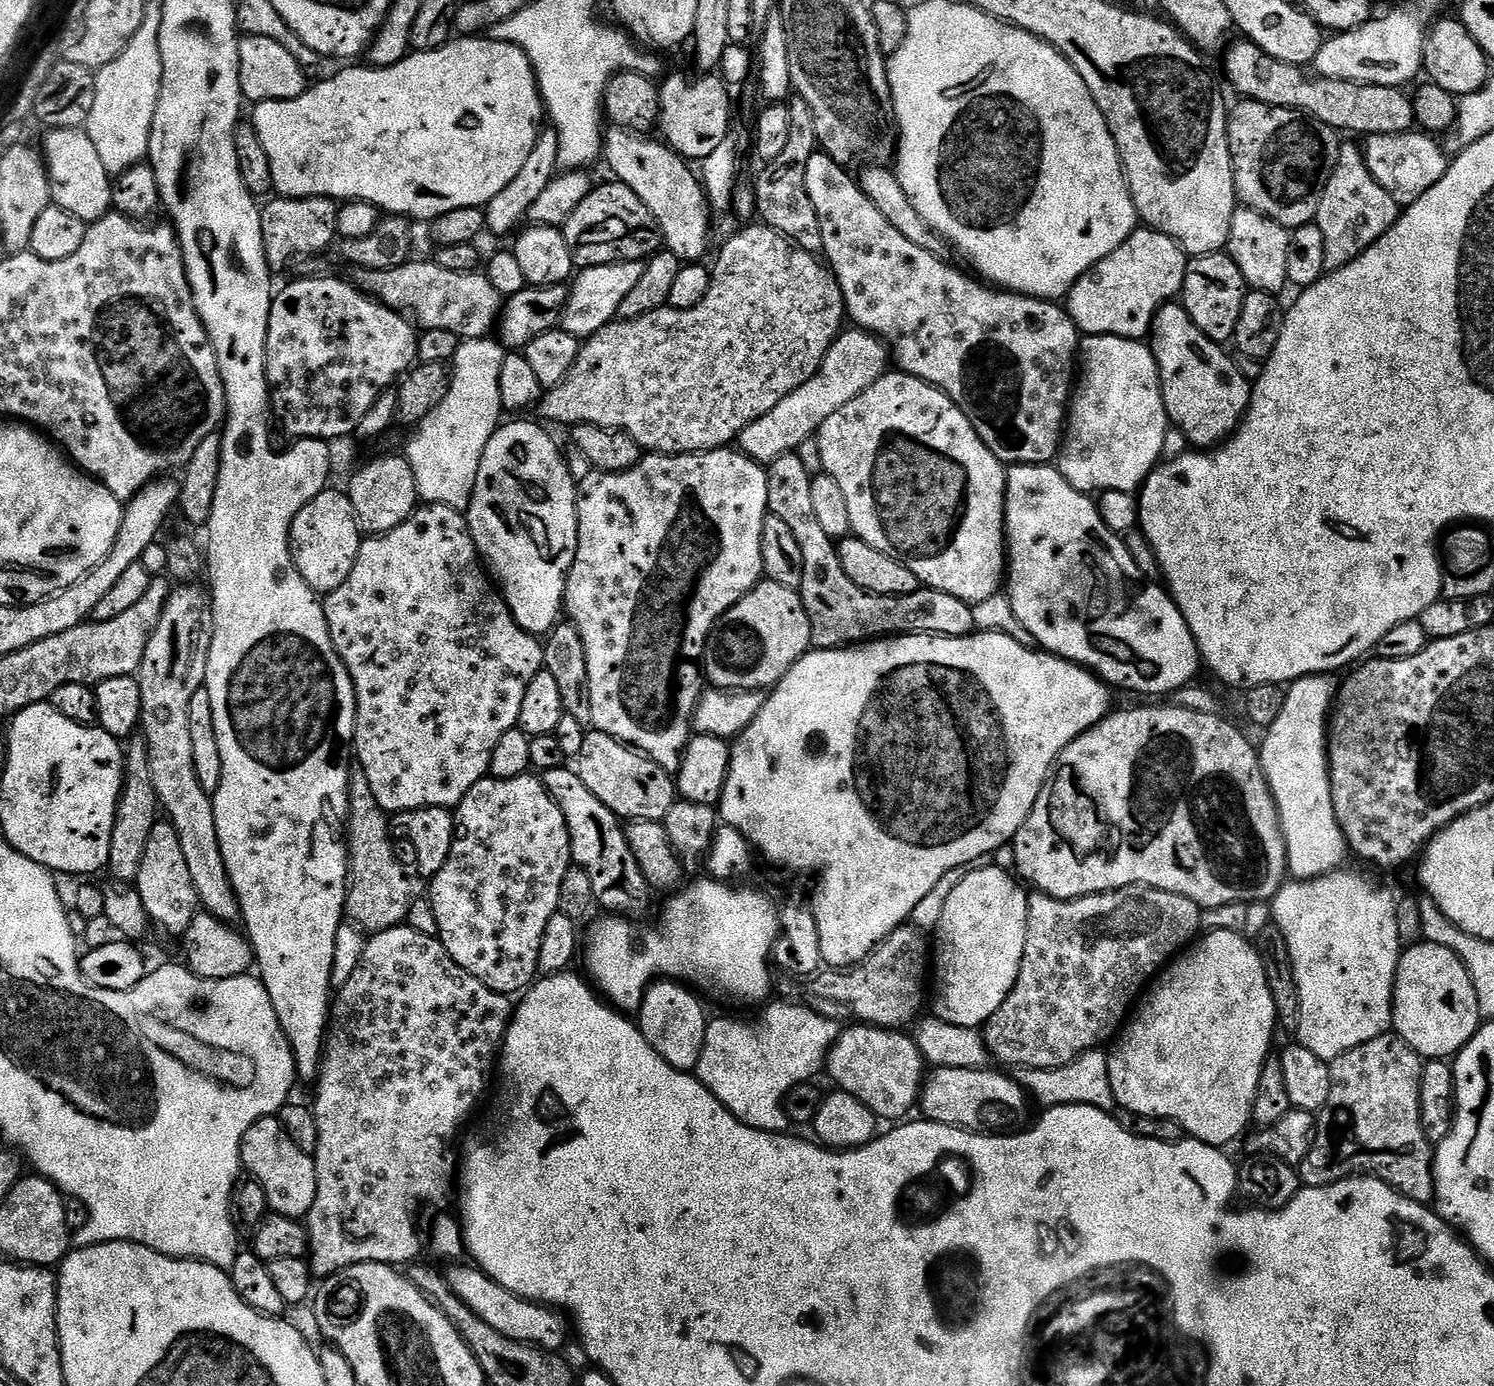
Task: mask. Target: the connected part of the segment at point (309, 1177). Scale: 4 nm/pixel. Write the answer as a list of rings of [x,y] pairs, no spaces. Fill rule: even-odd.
[[[279,1117],[260,1119],[246,1132],[240,1144],[240,1160],[241,1167],[258,1180],[256,1182],[264,1194],[267,1207],[275,1215],[299,1220],[307,1217],[317,1194],[315,1159],[294,1145]],[[274,1186],[286,1187],[278,1190]]]

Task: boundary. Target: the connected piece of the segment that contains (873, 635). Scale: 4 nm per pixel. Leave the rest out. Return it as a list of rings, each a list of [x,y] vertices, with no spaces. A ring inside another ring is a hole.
[[[788,452],[767,465],[766,471],[769,513],[782,518],[802,546],[802,586],[798,591],[810,618],[813,649],[846,648],[893,636],[970,636],[977,631],[972,605],[954,598],[954,594],[927,586],[913,587],[899,596],[859,588],[846,574],[837,545],[818,526],[818,514],[814,514],[814,501],[810,499],[813,476],[802,466],[802,458]]]

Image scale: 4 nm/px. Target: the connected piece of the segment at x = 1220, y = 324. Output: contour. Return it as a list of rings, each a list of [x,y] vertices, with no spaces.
[[[1227,251],[1211,252],[1205,256],[1194,256],[1188,261],[1182,303],[1190,314],[1194,326],[1206,334],[1215,344],[1224,346],[1235,337],[1238,314],[1242,314],[1246,285],[1242,270],[1233,262]]]

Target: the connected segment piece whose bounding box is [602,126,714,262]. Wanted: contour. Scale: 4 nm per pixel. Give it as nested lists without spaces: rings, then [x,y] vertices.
[[[615,126],[609,127],[607,129],[604,138],[604,151],[602,153],[603,163],[608,163],[608,168],[613,172],[615,179],[619,183],[630,186],[630,190],[634,190],[634,194],[638,194],[638,198],[642,198],[642,202],[646,202],[646,210],[650,210],[650,214],[654,214],[654,218],[658,222],[660,227],[660,233],[664,235],[664,244],[666,245],[667,251],[672,252],[681,262],[700,262],[705,258],[704,255],[708,252],[708,235],[712,232],[712,219],[714,219],[713,213],[710,211],[710,205],[708,202],[708,195],[704,192],[704,186],[699,175],[696,176],[692,173],[693,165],[689,161],[685,160],[684,157],[673,152],[671,148],[668,147],[667,143],[661,142],[659,139],[648,140],[652,138],[645,138],[643,135],[637,134],[635,132],[630,132],[626,128],[618,128]]]

